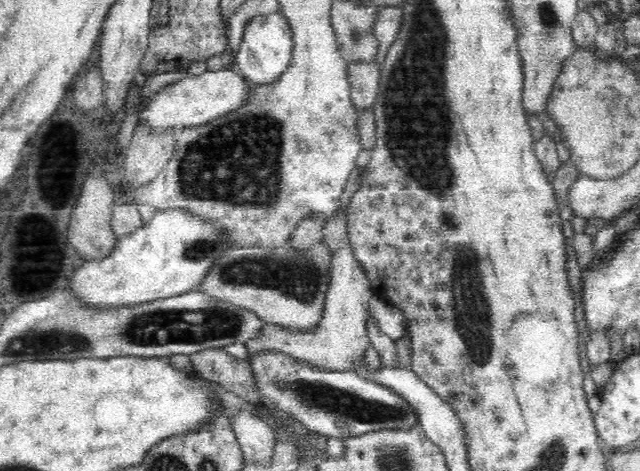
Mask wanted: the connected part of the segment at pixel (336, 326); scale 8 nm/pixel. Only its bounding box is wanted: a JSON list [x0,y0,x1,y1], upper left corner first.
[246,242,375,372]

